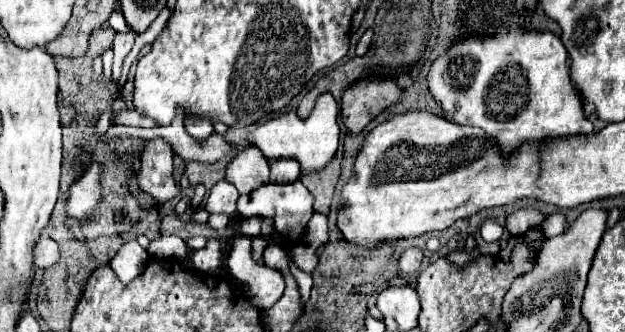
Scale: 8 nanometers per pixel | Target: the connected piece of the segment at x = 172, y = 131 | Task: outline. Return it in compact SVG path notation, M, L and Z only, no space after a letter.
M178 111L174 121L166 127L158 127L160 137L166 137L170 147L174 149L176 155L180 155L186 161L199 161L215 163L230 151L235 151L236 147L228 144L218 133L208 137L204 141L192 139L186 129L184 129L184 115Z

